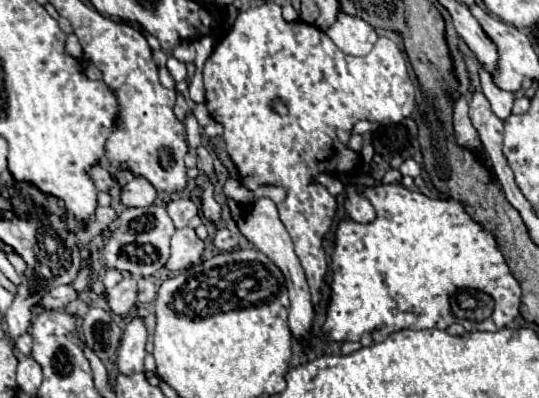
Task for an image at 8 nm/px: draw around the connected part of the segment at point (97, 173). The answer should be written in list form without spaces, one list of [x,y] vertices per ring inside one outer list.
[[[96,165],[96,167],[92,167],[90,169],[90,175],[92,175],[92,179],[94,179],[94,183],[96,183],[96,187],[100,189],[100,191],[110,191],[110,187],[114,187],[114,179],[112,179],[112,175],[102,167],[102,165]]]

